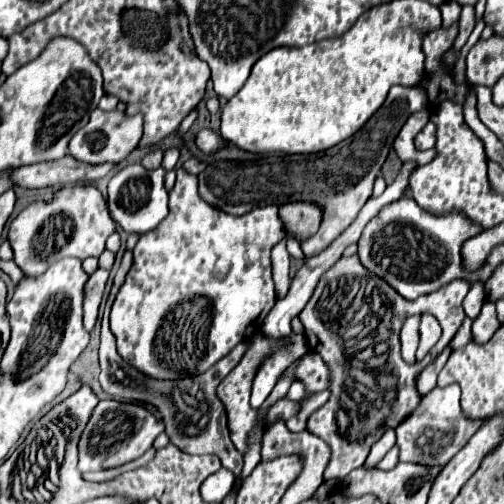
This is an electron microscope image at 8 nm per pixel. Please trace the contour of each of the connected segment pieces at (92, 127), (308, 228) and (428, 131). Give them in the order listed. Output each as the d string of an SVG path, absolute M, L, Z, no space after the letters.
M93 110L89 116L87 126L83 126L69 142L69 154L81 162L89 162L89 164L103 164L103 162L121 162L123 158L127 158L127 154L137 148L139 140L143 136L143 114L133 114L129 116L127 112L121 110L111 110L111 112L103 112L103 110Z
M287 202L279 208L279 216L287 234L295 234L297 240L303 240L319 230L323 210L313 202Z
M427 122L427 126L415 136L415 148L417 150L429 150L429 148L433 148L435 142L437 142L435 132L437 132L435 124L433 122Z

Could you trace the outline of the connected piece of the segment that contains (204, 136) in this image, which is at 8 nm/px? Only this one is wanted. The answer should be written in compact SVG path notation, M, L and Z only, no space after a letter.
M205 128L205 130L201 130L199 134L197 134L197 146L203 150L203 152L215 152L217 148L221 148L221 146L225 146L227 142L219 136L219 134L215 134L213 130L209 130L209 128Z

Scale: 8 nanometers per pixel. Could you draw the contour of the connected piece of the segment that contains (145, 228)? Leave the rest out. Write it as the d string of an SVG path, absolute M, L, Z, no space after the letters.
M129 164L123 170L119 170L107 186L107 208L111 218L127 232L145 234L161 224L161 220L167 216L167 190L163 186L165 168L147 170L141 164Z

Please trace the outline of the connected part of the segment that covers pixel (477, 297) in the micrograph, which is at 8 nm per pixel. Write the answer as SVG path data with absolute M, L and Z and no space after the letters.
M477 282L477 284L473 284L473 286L471 286L469 294L467 294L467 296L465 296L465 300L463 300L463 310L465 310L467 318L475 320L475 318L479 316L481 306L483 306L483 300L485 300L483 284L481 284L481 282Z

